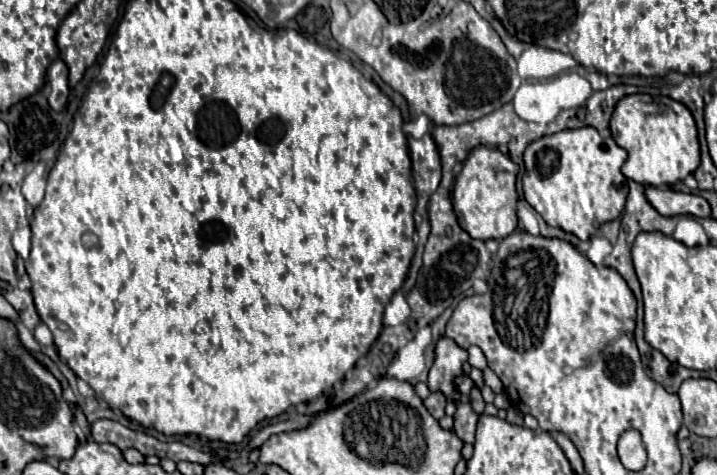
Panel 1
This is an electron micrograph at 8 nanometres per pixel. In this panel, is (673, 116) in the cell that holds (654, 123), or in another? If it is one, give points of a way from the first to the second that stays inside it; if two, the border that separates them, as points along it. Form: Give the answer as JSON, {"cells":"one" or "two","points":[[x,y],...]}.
{"cells":"one","points":[[663,122]]}

